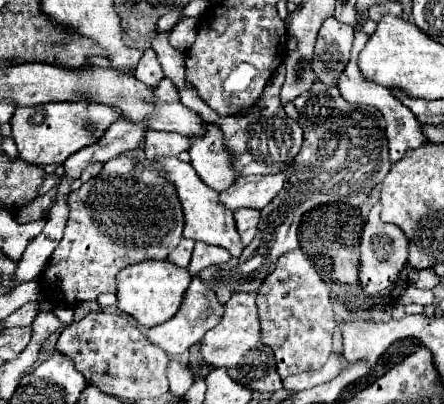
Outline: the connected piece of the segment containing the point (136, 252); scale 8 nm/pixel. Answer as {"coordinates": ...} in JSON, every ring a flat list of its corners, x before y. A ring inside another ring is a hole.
{"coordinates":[[116,156,104,164,102,172,96,178,84,182,80,190,72,192,68,204,70,218,64,230,64,238,50,256,42,276,46,282,50,282,50,296,58,304,76,306,84,300,96,300,104,292,116,292,116,274,122,268,142,260,164,260,182,240,182,204,178,202,174,184,166,178,166,172,158,164,144,166,130,156]]}

